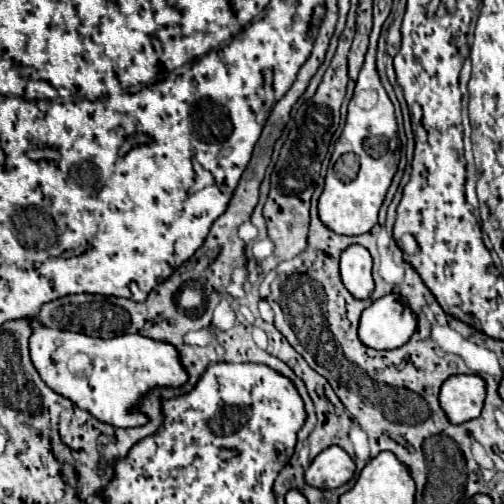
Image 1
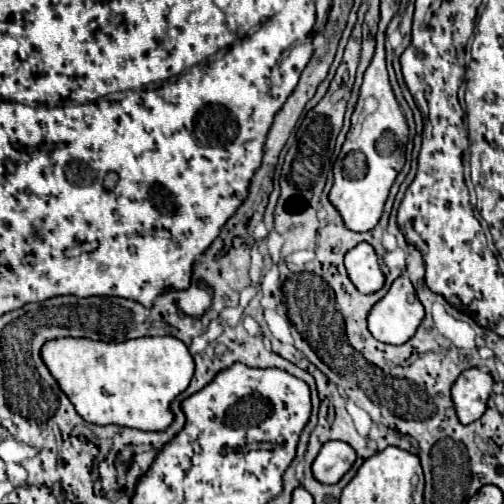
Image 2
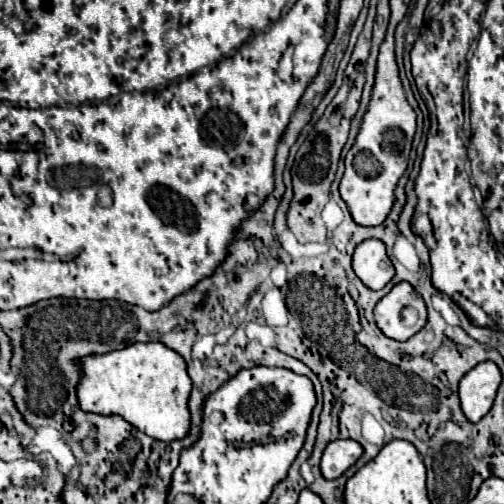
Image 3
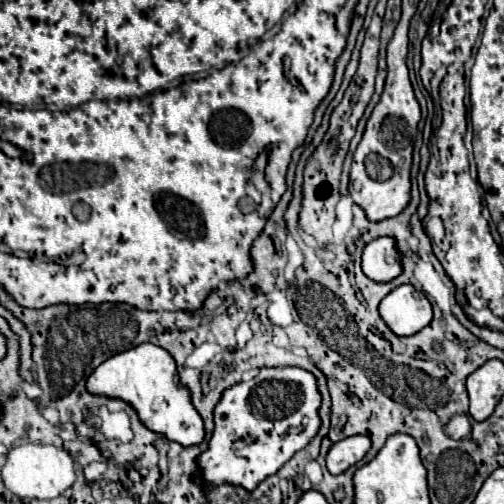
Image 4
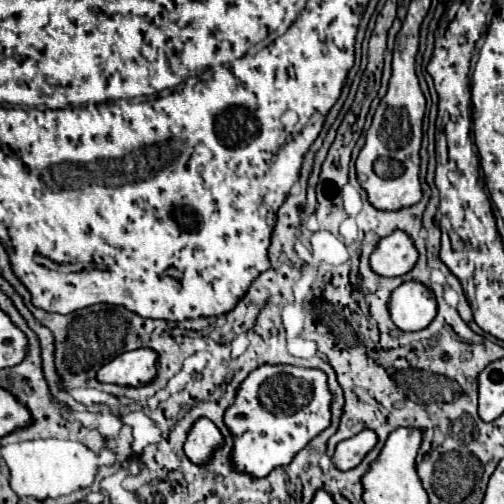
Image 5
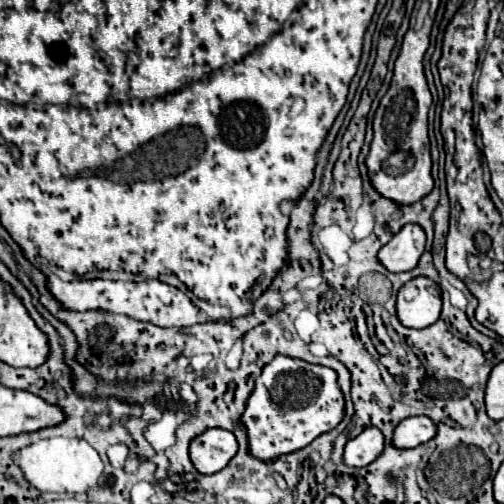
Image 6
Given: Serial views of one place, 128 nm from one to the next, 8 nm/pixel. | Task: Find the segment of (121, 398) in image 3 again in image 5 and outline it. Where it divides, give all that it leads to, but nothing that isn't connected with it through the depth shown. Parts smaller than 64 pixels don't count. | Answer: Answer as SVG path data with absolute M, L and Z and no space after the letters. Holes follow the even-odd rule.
M139 348L116 356L112 362L104 364L96 380L106 384L142 388L156 378L158 353L149 348ZM198 418L186 436L184 452L194 464L204 464L218 446L222 446L220 430L208 418Z

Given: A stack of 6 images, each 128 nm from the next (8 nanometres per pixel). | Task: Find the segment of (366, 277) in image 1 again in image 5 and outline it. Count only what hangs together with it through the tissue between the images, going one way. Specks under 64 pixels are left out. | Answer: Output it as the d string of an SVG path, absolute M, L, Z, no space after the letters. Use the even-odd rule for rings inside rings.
M392 232L382 238L370 254L370 268L378 276L404 276L414 268L418 252L404 232Z

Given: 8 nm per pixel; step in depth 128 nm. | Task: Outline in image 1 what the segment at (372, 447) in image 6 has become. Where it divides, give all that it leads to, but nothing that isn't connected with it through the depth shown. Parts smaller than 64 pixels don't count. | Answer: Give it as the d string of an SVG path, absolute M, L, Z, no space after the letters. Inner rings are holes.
M326 448L312 460L304 472L304 480L320 490L334 490L354 476L354 460L342 448Z

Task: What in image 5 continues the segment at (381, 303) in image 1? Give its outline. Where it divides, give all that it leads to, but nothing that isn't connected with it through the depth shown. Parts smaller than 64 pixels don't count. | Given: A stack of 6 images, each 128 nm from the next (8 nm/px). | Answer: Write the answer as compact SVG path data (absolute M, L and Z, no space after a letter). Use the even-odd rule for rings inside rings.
M404 282L390 294L388 312L402 332L416 332L434 320L436 298L424 284Z

